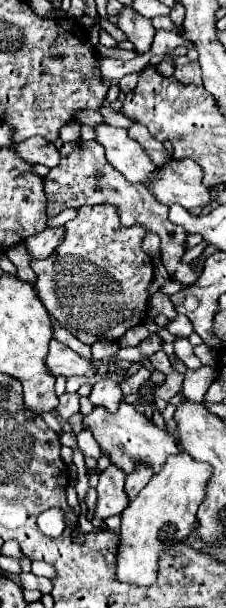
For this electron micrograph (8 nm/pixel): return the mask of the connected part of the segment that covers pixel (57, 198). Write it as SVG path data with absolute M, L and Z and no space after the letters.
M74 140L74 142L66 142L60 148L60 164L56 168L50 168L50 172L44 176L44 194L48 198L46 202L46 214L48 216L56 216L66 208L78 208L84 204L110 204L116 208L116 214L120 216L120 224L126 226L134 226L140 224L146 230L156 232L162 240L160 240L160 254L162 254L162 262L170 274L172 280L176 282L196 282L196 274L192 270L192 264L182 264L180 258L184 254L184 242L186 242L186 234L182 234L180 226L170 224L168 220L168 208L162 206L148 190L144 184L132 184L126 178L122 178L122 174L118 174L118 170L114 170L106 158L104 158L104 150L98 142L90 140L84 142L82 140Z

